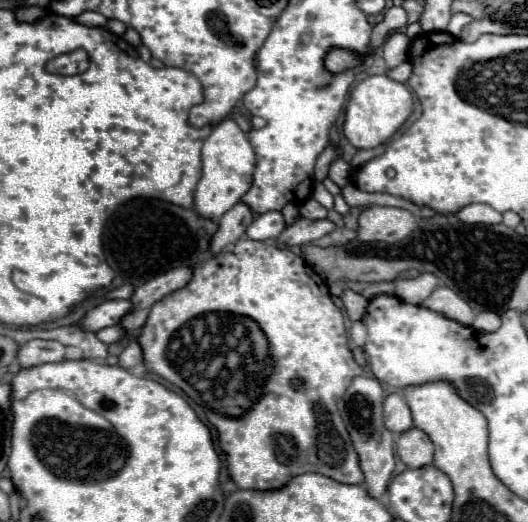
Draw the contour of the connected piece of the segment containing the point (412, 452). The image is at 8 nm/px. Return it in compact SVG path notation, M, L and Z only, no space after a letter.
M412 427L404 433L398 435L396 439L396 451L400 455L400 459L408 465L408 467L424 467L432 463L432 441L428 439L428 435L424 435L424 431Z

